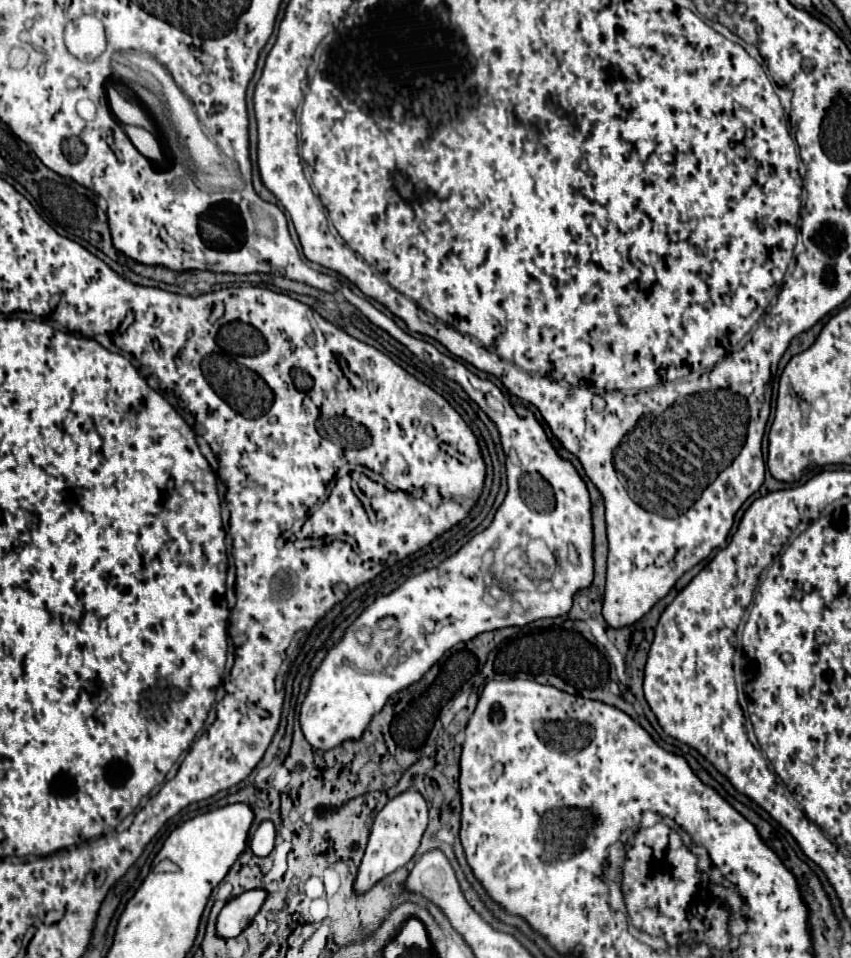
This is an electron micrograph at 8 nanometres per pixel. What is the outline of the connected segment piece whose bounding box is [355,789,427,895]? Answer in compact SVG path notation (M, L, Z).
M409 789L397 795L395 799L391 799L375 817L371 837L365 849L365 857L361 861L361 867L355 879L355 895L363 895L363 891L369 891L377 881L397 871L399 867L403 867L407 859L415 855L425 827L427 827L427 803L419 795L419 791Z

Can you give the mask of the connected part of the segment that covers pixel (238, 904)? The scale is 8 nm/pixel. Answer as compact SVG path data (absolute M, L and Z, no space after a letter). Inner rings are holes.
M251 889L251 891L241 893L235 899L229 899L229 903L219 913L217 935L225 937L225 939L237 937L249 925L249 921L255 919L255 915L263 907L267 895L269 893L265 889Z

